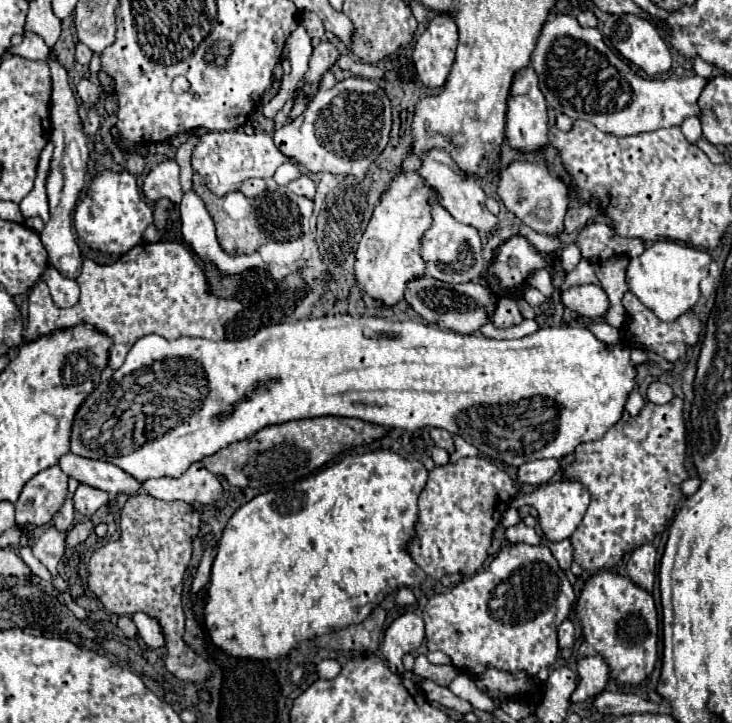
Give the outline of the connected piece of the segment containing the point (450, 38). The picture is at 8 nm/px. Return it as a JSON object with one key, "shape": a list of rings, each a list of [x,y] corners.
{"shape":[[[437,13],[419,35],[413,49],[413,63],[417,69],[417,77],[429,89],[443,87],[457,49],[457,25],[453,21],[453,13]]]}

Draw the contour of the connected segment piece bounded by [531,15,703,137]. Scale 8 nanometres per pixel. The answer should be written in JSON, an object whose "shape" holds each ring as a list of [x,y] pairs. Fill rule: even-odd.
{"shape":[[[557,15],[553,21],[547,21],[541,29],[541,35],[537,39],[531,65],[539,75],[539,89],[545,95],[547,103],[559,111],[569,115],[571,119],[585,119],[593,123],[597,129],[615,133],[615,135],[635,135],[643,131],[655,131],[661,127],[677,127],[687,117],[701,117],[699,107],[699,95],[703,91],[703,77],[685,77],[685,79],[645,79],[639,73],[631,69],[631,65],[613,53],[601,33],[597,29],[585,29],[579,27],[575,17],[569,15]]]}

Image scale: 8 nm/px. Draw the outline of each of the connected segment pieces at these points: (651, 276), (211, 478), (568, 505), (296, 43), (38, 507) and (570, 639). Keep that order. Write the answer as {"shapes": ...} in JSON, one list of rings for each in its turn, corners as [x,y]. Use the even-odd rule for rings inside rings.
{"shapes":[[[[655,241],[645,251],[631,259],[627,267],[629,291],[651,309],[661,321],[675,321],[695,307],[699,299],[699,283],[709,273],[711,255],[705,249],[695,249],[677,241]]],[[[201,463],[191,465],[187,473],[181,477],[161,477],[143,483],[143,491],[155,499],[163,501],[187,501],[211,505],[221,499],[221,483],[215,475],[211,475]]],[[[575,479],[541,485],[529,497],[549,541],[569,539],[589,505],[589,489]]],[[[303,27],[295,29],[283,47],[283,79],[279,93],[263,107],[265,117],[275,117],[275,113],[285,105],[285,101],[295,97],[295,89],[299,89],[303,73],[307,71],[307,63],[311,57],[311,37]]],[[[59,465],[37,473],[23,487],[15,503],[15,521],[19,529],[25,525],[43,527],[51,523],[53,515],[59,511],[67,497],[67,475]]],[[[571,619],[563,621],[559,627],[559,647],[569,649],[575,643],[575,623]]]]}

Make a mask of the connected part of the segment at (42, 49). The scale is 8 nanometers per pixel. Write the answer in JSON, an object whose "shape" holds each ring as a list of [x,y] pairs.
{"shape":[[[25,33],[25,35],[23,35],[23,43],[17,45],[17,47],[11,47],[11,53],[35,61],[37,57],[47,57],[49,49],[45,47],[45,43],[43,43],[43,39],[41,39],[39,35],[35,35],[35,33]]]}

